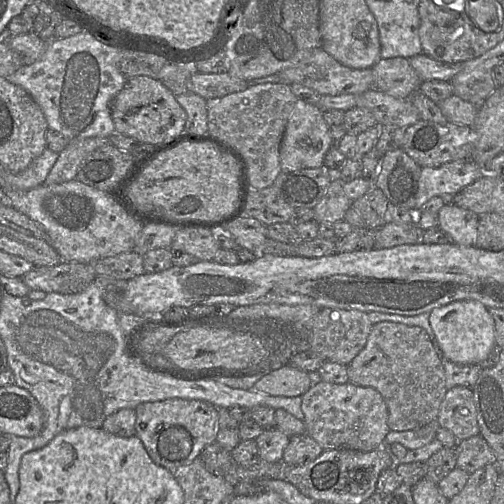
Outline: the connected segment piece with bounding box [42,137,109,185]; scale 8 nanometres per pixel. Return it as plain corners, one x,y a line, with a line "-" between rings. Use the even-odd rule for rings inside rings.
90,137
69,140
42,185
61,184
75,179
82,160
106,143
109,143
109,138

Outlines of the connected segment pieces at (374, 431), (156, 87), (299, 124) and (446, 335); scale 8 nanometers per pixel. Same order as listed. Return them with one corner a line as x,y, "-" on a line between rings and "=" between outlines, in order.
319,381
301,397
306,434
323,450
370,452
384,445
390,431
388,408
382,395
374,388
356,386
350,382
333,384
=
144,75
126,78
123,88
112,101
111,116
116,133
153,145
184,131
187,120
186,111
176,96
160,80
=
297,100
290,114
280,143
280,165
283,172
317,168
324,164
325,154
331,147
329,125
322,110
303,100
=
460,300
435,308
430,312
429,321
444,356
453,363
478,364
496,350
494,319
481,302

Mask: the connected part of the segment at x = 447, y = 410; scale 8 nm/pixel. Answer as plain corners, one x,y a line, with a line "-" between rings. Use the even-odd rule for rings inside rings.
462,386
449,389
441,403
437,422
458,441
479,435
473,390

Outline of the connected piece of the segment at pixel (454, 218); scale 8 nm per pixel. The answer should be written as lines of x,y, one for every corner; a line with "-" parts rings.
447,202
438,212
439,228
446,232
452,243
460,246
475,246
479,215

